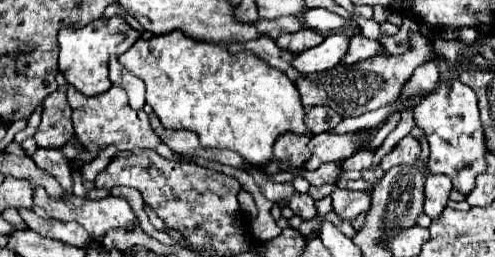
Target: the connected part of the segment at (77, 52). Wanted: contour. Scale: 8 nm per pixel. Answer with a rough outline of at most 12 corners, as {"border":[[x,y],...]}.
{"border":[[100,17],[58,35],[60,73],[86,97],[112,87],[108,59],[140,33]]}

